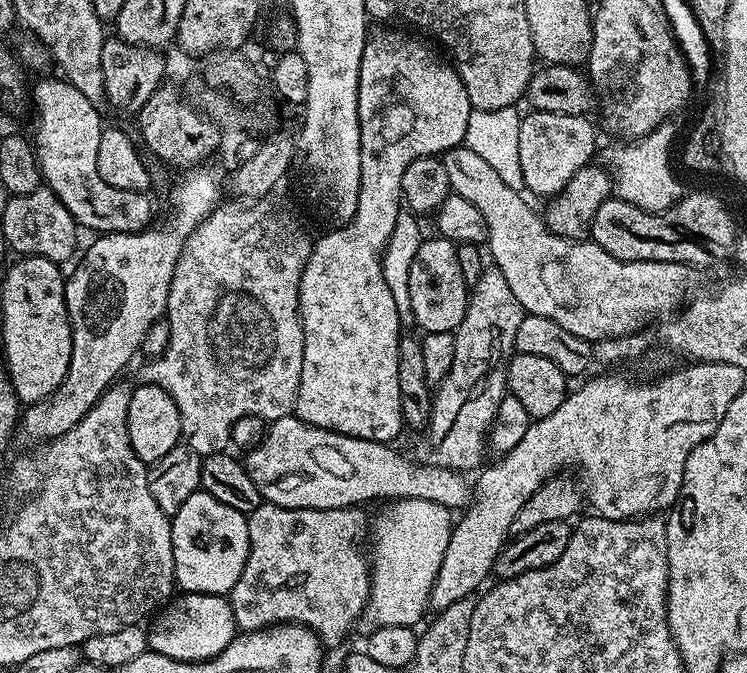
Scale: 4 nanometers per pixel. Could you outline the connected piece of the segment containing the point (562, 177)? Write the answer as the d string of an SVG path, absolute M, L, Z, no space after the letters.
M537 112L521 115L518 123L518 162L522 162L524 188L536 196L551 198L578 174L587 164L593 163L596 152L596 128L587 115L571 116L561 112Z

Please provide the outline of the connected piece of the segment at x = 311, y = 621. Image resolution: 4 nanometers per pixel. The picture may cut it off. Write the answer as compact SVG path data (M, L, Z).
M262 502L253 512L247 513L248 517L248 557L246 566L234 582L230 593L230 601L233 608L233 616L236 619L237 629L241 633L259 632L267 630L278 624L300 624L304 628L309 628L320 637L321 645L340 644L348 636L348 631L355 626L364 615L364 607L368 604L368 595L372 585L372 569L369 557L366 555L364 535L370 532L370 516L364 513L363 507L335 508L334 510L314 510L313 508L283 508L277 504Z

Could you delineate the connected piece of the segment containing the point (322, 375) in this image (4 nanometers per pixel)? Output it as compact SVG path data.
M373 27L362 50L362 66L358 74L362 154L358 210L354 210L354 218L347 224L333 227L333 232L313 243L310 258L300 275L300 289L296 292L304 331L304 357L294 414L310 426L379 444L395 441L400 428L405 427L398 398L398 346L402 325L398 306L394 306L394 294L390 294L390 286L386 286L382 263L390 234L394 234L394 222L398 222L398 214L402 211L402 174L406 174L406 166L418 158L439 157L451 148L461 147L474 110L470 98L466 98L460 75L451 63L444 61L443 64L434 49L392 28L395 27Z

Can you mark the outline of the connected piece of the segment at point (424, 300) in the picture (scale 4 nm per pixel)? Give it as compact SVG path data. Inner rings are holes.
M443 238L435 239L421 239L418 254L410 262L410 310L421 333L455 333L468 305L470 287L462 278L462 266L458 266L457 245Z

